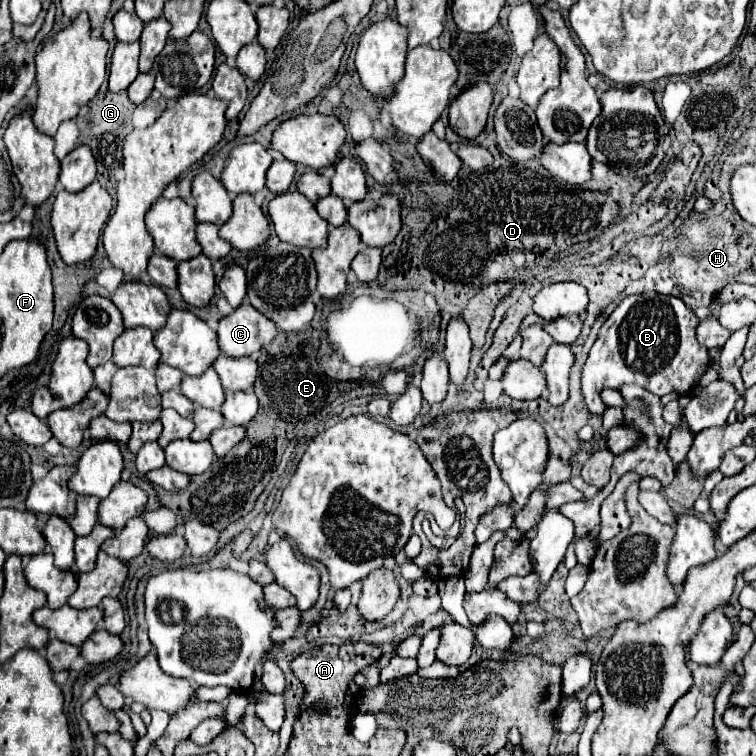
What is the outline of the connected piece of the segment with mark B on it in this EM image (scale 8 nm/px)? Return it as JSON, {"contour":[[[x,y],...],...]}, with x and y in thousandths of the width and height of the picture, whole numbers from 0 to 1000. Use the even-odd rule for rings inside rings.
{"contour":[[[849,388],[849,390],[836,390],[828,393],[812,414],[802,422],[802,427],[794,433],[791,448],[780,462],[780,470],[772,480],[770,488],[770,517],[775,536],[780,546],[786,549],[799,549],[802,533],[796,530],[796,517],[804,515],[820,515],[823,509],[847,509],[865,522],[876,525],[881,520],[910,520],[921,509],[921,496],[929,496],[934,485],[939,483],[939,467],[937,462],[923,451],[921,446],[921,433],[926,422],[918,417],[918,411],[897,393],[892,390],[876,390],[876,388]]]}

